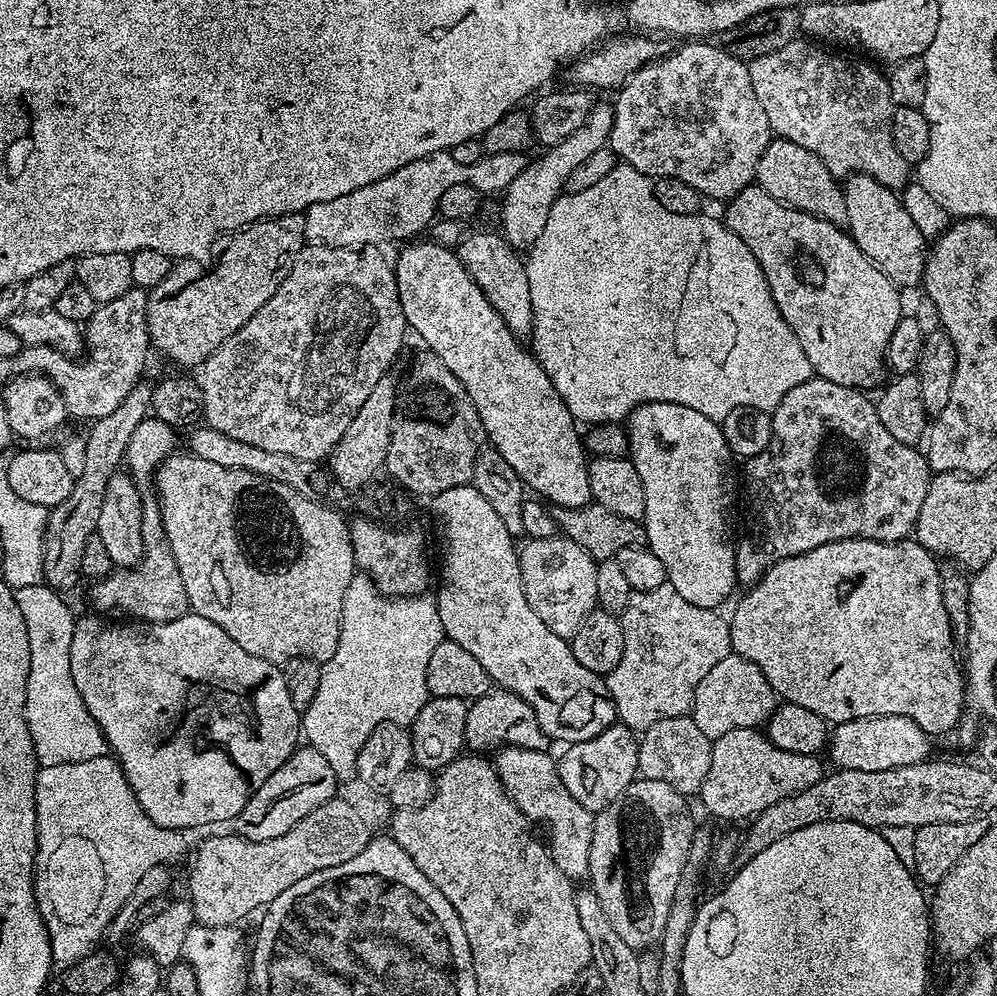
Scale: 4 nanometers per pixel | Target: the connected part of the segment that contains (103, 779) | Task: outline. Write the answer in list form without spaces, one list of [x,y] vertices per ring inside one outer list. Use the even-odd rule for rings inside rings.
[[[111,755],[102,758],[90,758],[90,762],[66,762],[62,766],[46,766],[40,768],[36,773],[36,904],[40,907],[42,914],[42,922],[48,931],[50,938],[50,946],[52,947],[52,967],[57,973],[65,972],[70,966],[74,966],[74,962],[78,962],[82,958],[86,958],[90,953],[97,951],[96,944],[101,939],[105,939],[110,922],[114,918],[114,914],[118,914],[118,910],[122,910],[122,906],[126,906],[126,902],[130,898],[130,894],[134,894],[134,886],[138,886],[138,881],[142,879],[142,874],[146,874],[146,870],[150,870],[150,866],[158,866],[159,864],[168,864],[176,860],[179,856],[187,857],[188,852],[188,836],[187,831],[178,828],[160,828],[150,818],[150,814],[146,814],[146,810],[142,810],[142,806],[138,806],[138,798],[134,798],[134,790],[130,790],[130,782],[126,782],[126,774],[120,769],[119,762]]]

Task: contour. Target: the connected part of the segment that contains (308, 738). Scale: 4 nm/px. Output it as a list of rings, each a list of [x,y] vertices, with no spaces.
[[[357,574],[353,576],[350,586],[346,586],[346,598],[342,598],[342,622],[340,623],[340,637],[338,638],[338,650],[329,660],[322,664],[322,682],[318,682],[318,694],[314,694],[314,702],[310,702],[308,708],[302,712],[302,736],[307,747],[318,750],[326,762],[330,762],[330,770],[334,770],[337,781],[350,782],[356,780],[356,767],[358,766],[358,750],[362,750],[362,742],[380,724],[403,724],[411,725],[416,716],[422,710],[422,706],[430,698],[428,687],[426,686],[426,666],[430,666],[430,654],[434,654],[435,648],[439,646],[441,640],[445,639],[442,630],[442,618],[438,618],[436,601],[431,595],[421,594],[419,596],[397,596],[395,598],[384,595],[376,588],[376,583],[369,576]]]

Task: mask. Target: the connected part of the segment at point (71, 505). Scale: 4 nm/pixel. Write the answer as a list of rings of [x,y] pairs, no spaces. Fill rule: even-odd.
[[[137,386],[118,406],[118,410],[106,414],[106,418],[91,421],[89,432],[86,432],[86,463],[82,474],[74,477],[72,489],[66,502],[62,502],[48,513],[46,534],[44,535],[44,579],[57,590],[72,588],[82,580],[80,567],[82,553],[90,534],[96,532],[98,517],[102,511],[102,502],[106,495],[106,485],[115,472],[121,471],[125,463],[124,455],[130,442],[130,434],[146,419],[146,392]]]

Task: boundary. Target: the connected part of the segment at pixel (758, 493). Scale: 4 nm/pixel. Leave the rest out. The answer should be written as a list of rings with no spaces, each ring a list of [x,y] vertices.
[[[813,375],[811,380],[802,382],[802,386],[794,386],[782,402],[771,413],[772,417],[772,437],[770,446],[762,450],[762,454],[749,457],[744,470],[744,494],[746,496],[746,514],[744,516],[744,526],[740,540],[735,541],[736,546],[736,578],[741,585],[751,586],[763,576],[767,568],[774,567],[778,562],[786,558],[794,558],[798,554],[807,554],[818,546],[826,542],[838,542],[839,540],[877,540],[878,542],[894,542],[903,540],[913,531],[918,518],[918,510],[922,510],[922,501],[926,498],[928,481],[930,479],[930,469],[928,458],[923,451],[917,450],[913,445],[898,442],[876,413],[875,403],[871,399],[867,400],[863,391],[838,386],[838,382],[830,382],[822,379],[821,376]]]

